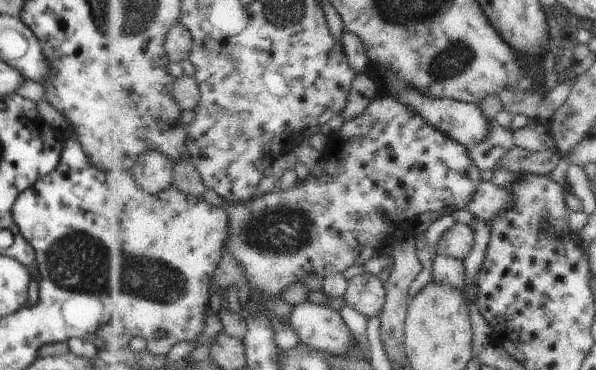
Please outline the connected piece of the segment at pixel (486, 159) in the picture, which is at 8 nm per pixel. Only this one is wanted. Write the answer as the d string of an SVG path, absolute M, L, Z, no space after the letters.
M495 118L489 121L491 128L489 138L468 148L476 165L483 171L489 169L495 171L498 161L516 146L516 137L508 127L503 127Z

